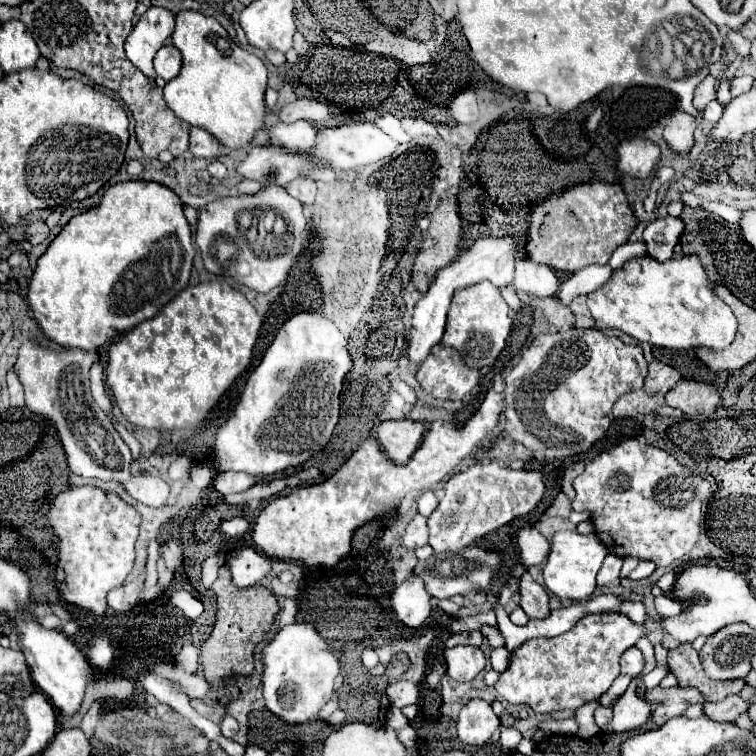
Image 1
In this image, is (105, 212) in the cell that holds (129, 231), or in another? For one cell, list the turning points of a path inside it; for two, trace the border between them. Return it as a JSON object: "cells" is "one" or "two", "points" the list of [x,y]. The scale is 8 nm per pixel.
{"cells":"one","points":[[126,235],[113,212]]}

